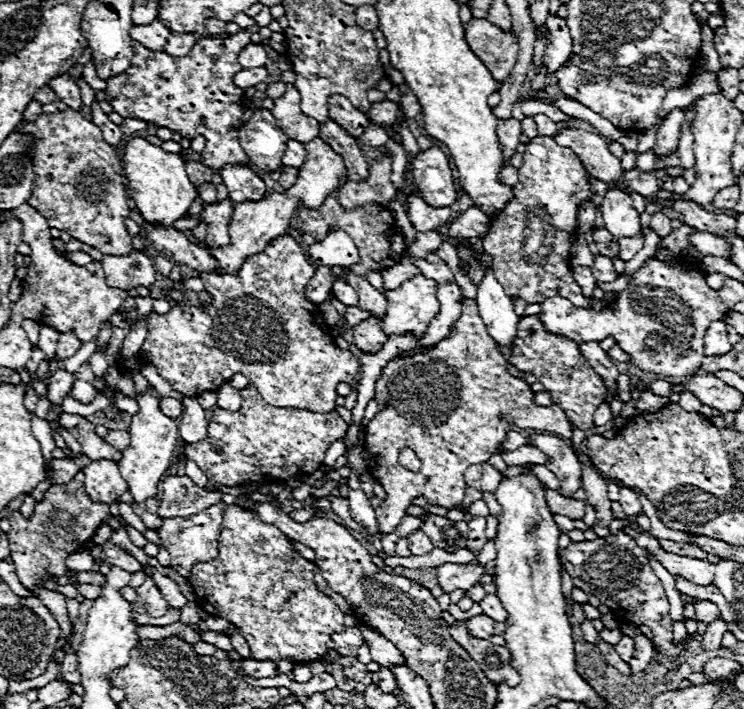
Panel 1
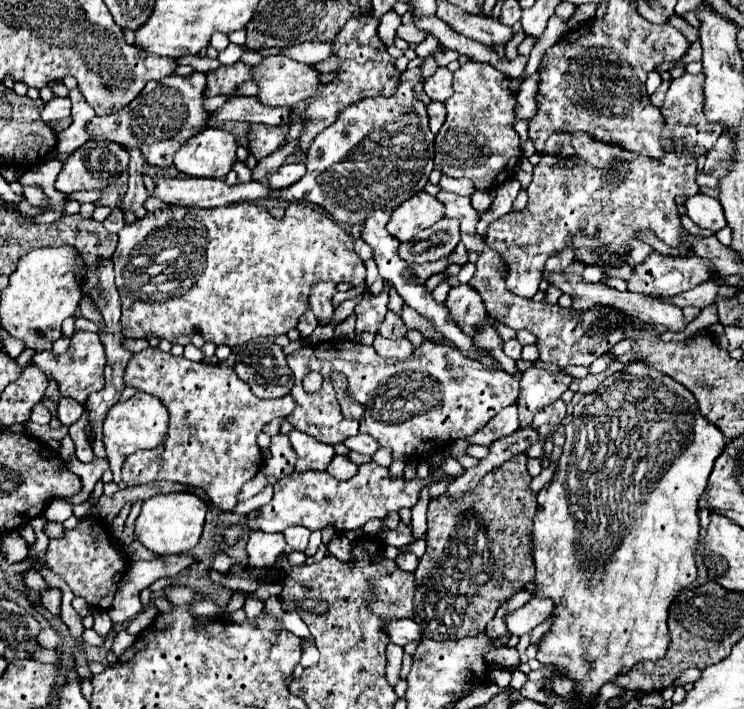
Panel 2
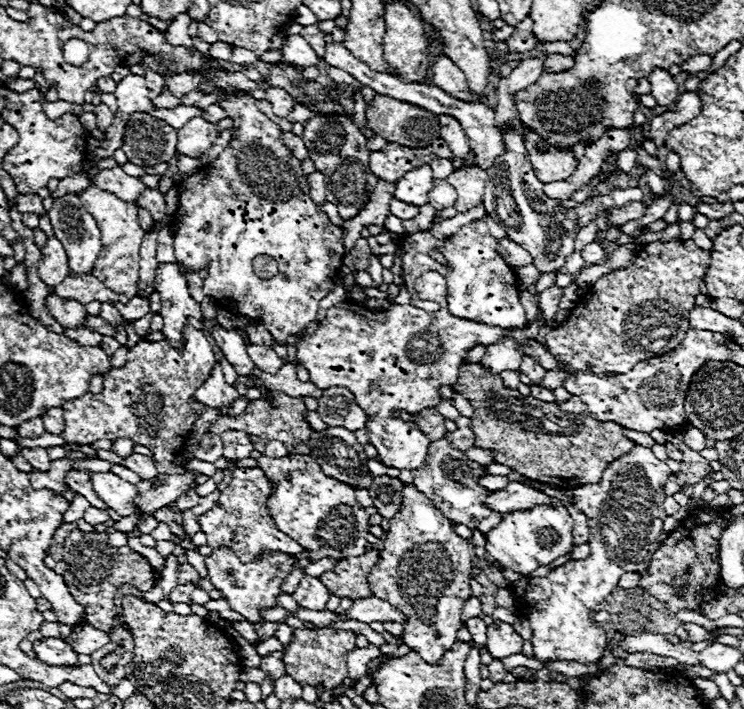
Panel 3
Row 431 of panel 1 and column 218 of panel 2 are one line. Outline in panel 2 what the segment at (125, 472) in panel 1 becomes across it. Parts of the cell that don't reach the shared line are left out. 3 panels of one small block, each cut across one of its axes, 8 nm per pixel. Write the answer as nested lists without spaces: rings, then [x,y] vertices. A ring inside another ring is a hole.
[[[206,128],[174,156],[174,166],[180,174],[202,178],[224,178],[236,158],[236,140],[230,132]]]

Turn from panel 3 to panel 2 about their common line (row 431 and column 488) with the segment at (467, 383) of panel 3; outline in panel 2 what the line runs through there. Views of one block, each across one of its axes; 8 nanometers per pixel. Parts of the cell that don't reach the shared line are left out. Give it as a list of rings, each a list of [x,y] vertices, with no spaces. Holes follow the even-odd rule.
[[[516,454],[500,468],[488,472],[474,490],[464,492],[460,498],[450,498],[446,494],[430,498],[428,548],[416,568],[418,588],[414,594],[414,620],[420,624],[422,636],[432,636],[432,640],[458,640],[482,632],[496,610],[516,592],[524,590],[524,584],[534,580],[536,566],[532,556],[532,524],[534,514],[538,512],[538,502],[530,492],[532,476],[526,470],[526,462],[526,454]]]

